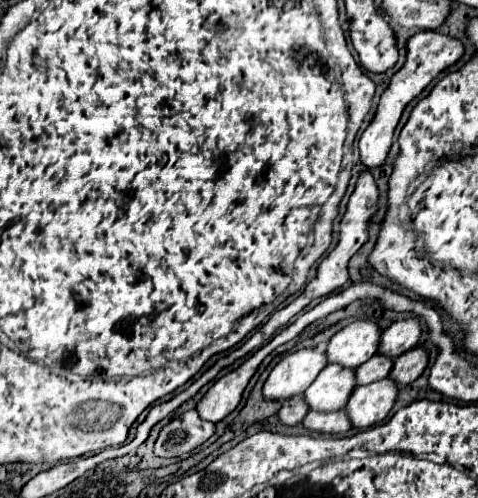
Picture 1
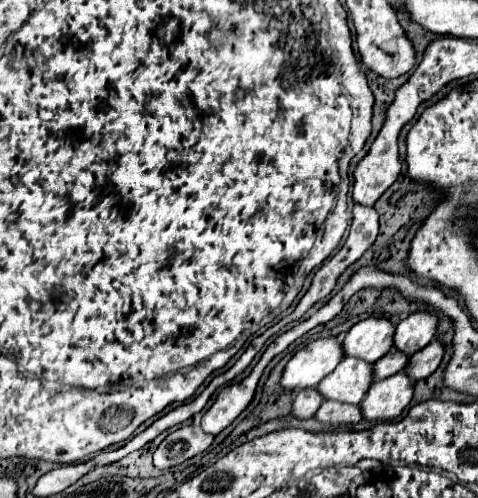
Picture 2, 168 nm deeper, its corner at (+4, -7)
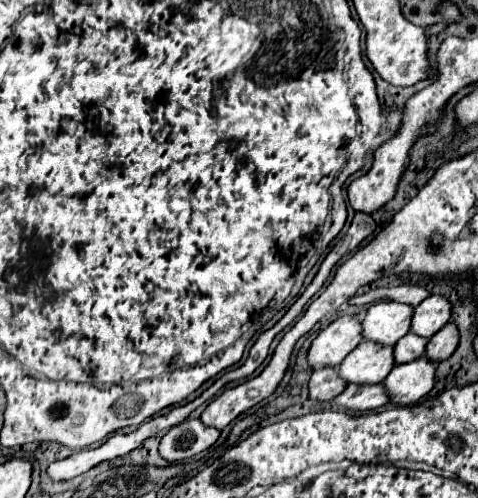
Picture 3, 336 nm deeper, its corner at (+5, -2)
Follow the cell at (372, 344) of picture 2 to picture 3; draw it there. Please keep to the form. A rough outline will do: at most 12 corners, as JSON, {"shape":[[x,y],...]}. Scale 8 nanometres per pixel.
{"shape":[[397,301],[369,307],[363,337],[395,345],[409,333],[413,307]]}

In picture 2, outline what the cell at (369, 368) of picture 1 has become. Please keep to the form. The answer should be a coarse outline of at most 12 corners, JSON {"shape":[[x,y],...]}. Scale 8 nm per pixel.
{"shape":[[388,352],[372,364],[374,380],[402,372],[408,356]]}

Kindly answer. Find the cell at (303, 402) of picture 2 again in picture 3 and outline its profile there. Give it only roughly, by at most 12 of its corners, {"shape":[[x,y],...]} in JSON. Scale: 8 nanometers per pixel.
{"shape":[[337,367],[315,369],[309,381],[309,399],[331,401],[347,383]]}

